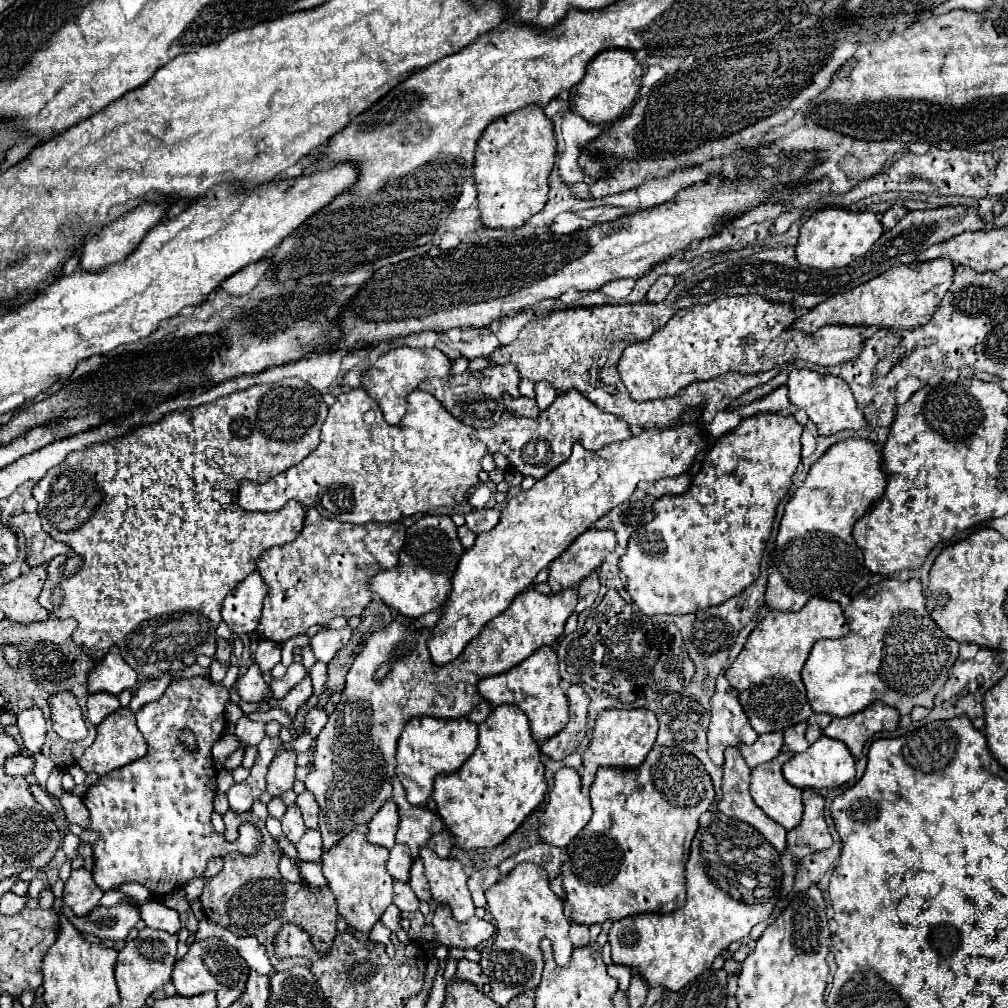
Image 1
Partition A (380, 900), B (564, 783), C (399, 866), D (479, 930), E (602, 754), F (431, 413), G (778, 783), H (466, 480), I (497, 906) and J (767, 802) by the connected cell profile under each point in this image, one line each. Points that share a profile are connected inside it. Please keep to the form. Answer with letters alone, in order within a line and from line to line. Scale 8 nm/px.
A
B
C
D
E
F H
G J
I

